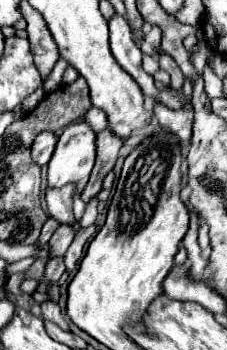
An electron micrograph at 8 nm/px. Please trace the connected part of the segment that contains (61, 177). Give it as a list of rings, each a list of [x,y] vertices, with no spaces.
[[[78,120],[66,128],[58,137],[56,150],[52,154],[52,160],[48,162],[48,188],[62,188],[66,184],[74,184],[76,186],[76,194],[74,194],[74,214],[80,220],[82,212],[84,212],[84,202],[82,202],[82,190],[90,178],[92,166],[94,166],[94,156],[96,156],[96,134],[88,128],[88,124],[84,120]]]

